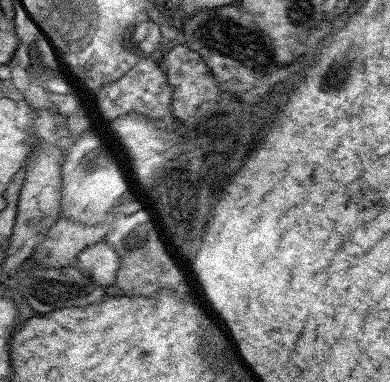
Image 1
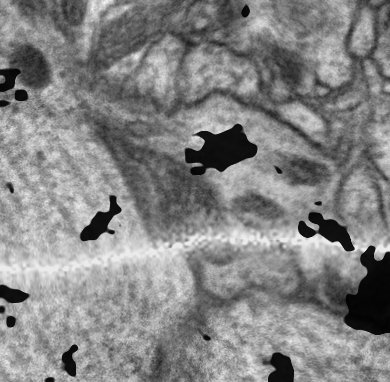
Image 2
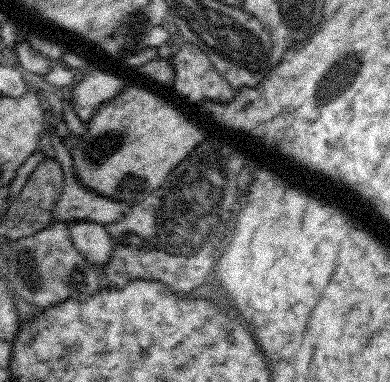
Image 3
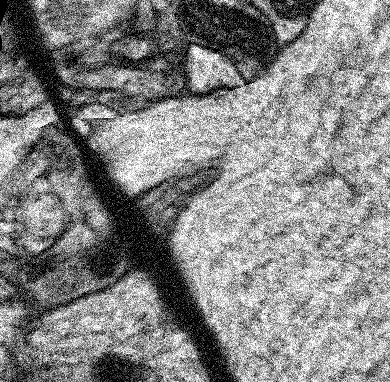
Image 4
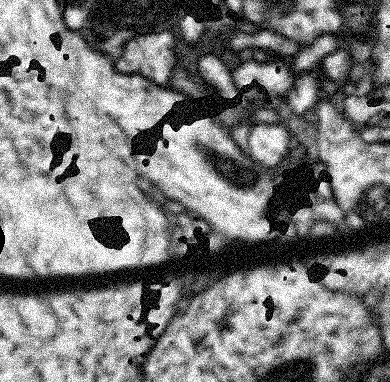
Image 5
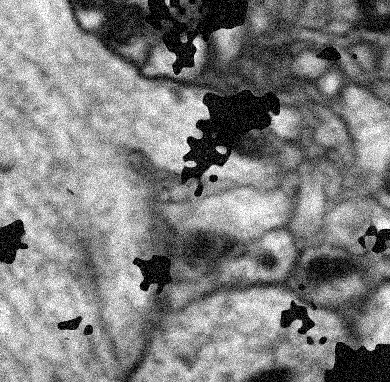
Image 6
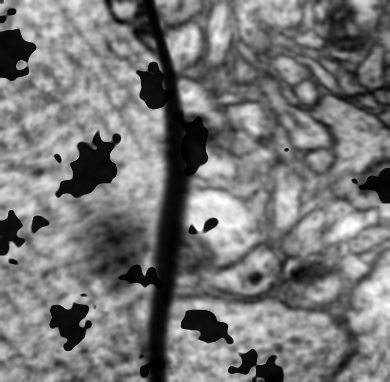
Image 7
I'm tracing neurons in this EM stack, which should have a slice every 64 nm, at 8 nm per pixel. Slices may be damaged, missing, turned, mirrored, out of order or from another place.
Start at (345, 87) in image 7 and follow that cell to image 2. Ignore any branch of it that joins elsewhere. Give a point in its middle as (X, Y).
(362, 41)

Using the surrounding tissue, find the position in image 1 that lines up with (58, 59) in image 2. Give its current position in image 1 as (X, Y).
(314, 62)

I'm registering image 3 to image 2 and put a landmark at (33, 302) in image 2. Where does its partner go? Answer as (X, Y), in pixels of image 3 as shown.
(380, 280)

